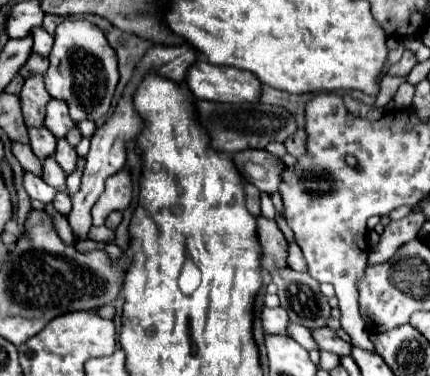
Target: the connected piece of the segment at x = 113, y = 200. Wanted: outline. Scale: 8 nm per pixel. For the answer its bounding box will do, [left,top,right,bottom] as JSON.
[91,169,131,225]

